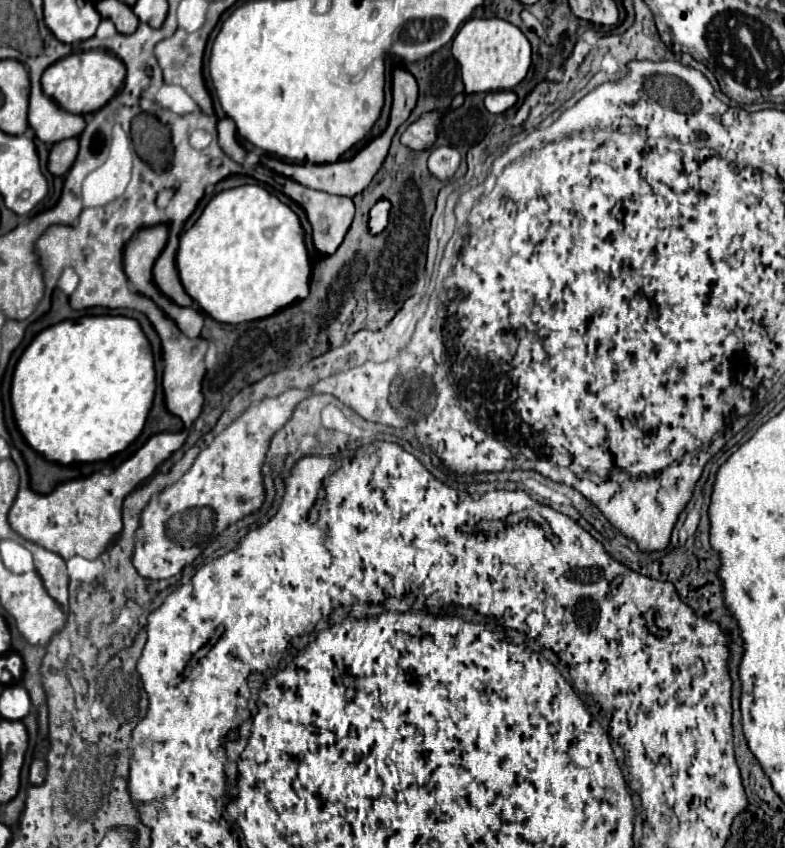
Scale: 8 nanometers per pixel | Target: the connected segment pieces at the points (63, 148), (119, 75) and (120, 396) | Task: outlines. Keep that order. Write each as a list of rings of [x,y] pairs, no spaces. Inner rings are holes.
[[[66,139],[66,141],[60,141],[52,147],[52,153],[50,153],[50,163],[48,163],[48,171],[52,175],[58,175],[62,177],[74,163],[76,159],[76,151],[78,151],[78,143],[76,139]]]
[[[84,51],[80,55],[68,55],[54,65],[50,65],[42,75],[42,91],[54,99],[62,109],[74,115],[94,113],[104,107],[112,95],[122,87],[126,77],[126,67],[108,51]]]
[[[80,317],[44,329],[22,353],[12,375],[10,403],[26,443],[44,459],[70,465],[94,463],[124,451],[142,431],[156,391],[154,357],[138,321],[128,317]]]

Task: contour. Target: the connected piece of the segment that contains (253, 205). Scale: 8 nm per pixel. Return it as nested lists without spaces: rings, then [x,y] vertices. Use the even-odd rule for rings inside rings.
[[[242,185],[222,191],[210,199],[200,219],[180,237],[176,267],[182,287],[186,287],[186,293],[204,313],[220,323],[244,323],[268,317],[308,295],[310,259],[302,235],[298,215],[264,187]]]

